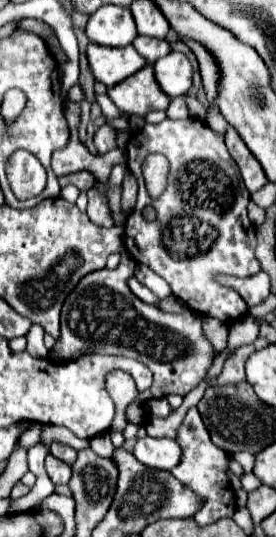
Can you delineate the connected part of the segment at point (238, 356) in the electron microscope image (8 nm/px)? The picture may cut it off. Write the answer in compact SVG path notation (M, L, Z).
M239 346L223 364L223 370L217 378L209 380L209 386L229 386L229 384L239 384L245 380L245 362L255 352L255 346Z

